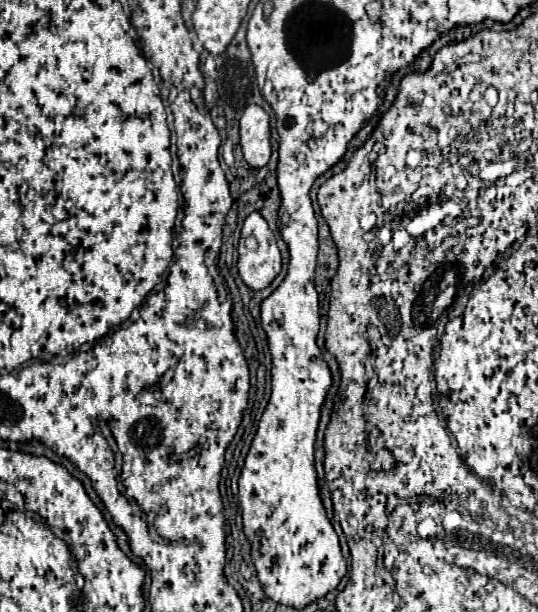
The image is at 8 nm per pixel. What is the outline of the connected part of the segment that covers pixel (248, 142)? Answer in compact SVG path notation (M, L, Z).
M249 105L239 119L239 133L245 161L255 169L265 167L271 157L271 125L265 109Z

